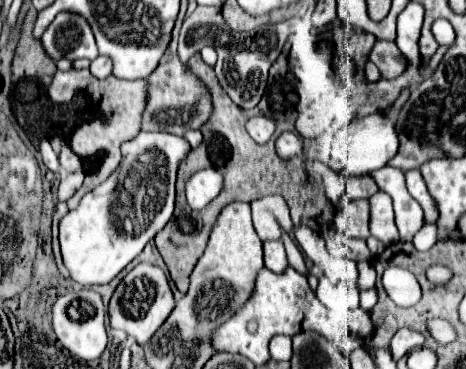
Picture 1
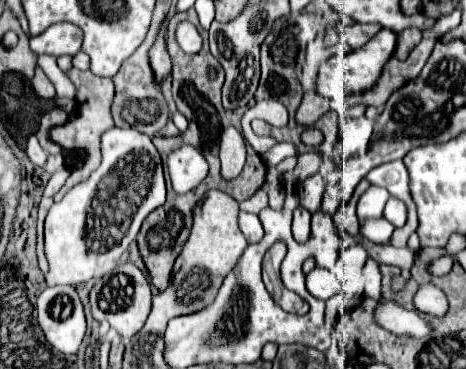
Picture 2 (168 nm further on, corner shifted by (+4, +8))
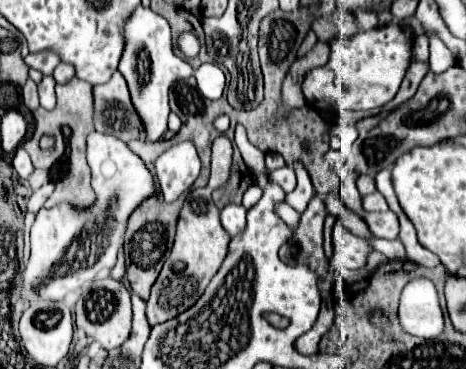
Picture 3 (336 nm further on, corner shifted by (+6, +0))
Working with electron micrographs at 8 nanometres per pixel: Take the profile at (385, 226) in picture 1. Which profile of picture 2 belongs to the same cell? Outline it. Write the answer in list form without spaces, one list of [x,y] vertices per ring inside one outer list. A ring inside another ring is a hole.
[[[371,185],[361,196],[357,204],[357,216],[360,220],[377,219],[383,217],[383,210],[390,198],[387,190]]]

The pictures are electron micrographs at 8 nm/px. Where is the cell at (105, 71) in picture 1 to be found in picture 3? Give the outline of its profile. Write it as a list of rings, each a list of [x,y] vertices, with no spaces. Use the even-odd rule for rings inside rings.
[[[60,62],[58,66],[56,66],[56,70],[54,70],[54,78],[56,78],[56,82],[68,82],[68,80],[72,80],[76,76],[76,72],[74,72],[74,68],[70,68],[70,64],[66,64],[66,62]]]

